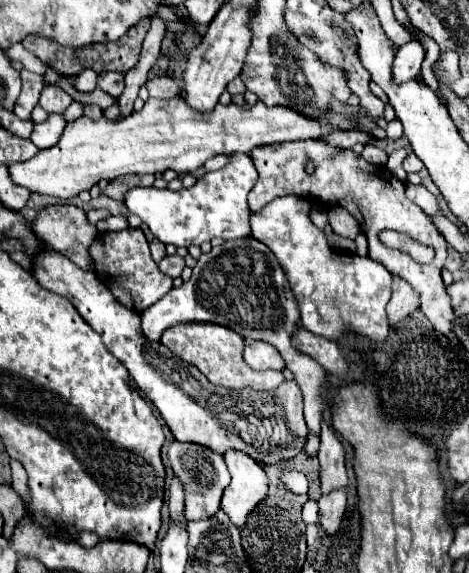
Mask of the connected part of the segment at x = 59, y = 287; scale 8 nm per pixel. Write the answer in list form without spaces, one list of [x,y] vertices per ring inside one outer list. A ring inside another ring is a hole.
[[[44,245],[40,257],[32,261],[32,267],[36,281],[44,289],[70,299],[82,319],[102,335],[108,351],[126,365],[140,391],[160,411],[174,439],[196,441],[220,453],[226,449],[238,449],[260,463],[278,463],[304,449],[308,429],[302,417],[302,393],[296,381],[284,381],[276,391],[266,393],[216,387],[194,365],[184,363],[168,347],[144,339],[140,329],[140,313],[120,305],[120,301],[116,301],[116,297],[94,273],[82,271],[48,245]]]

